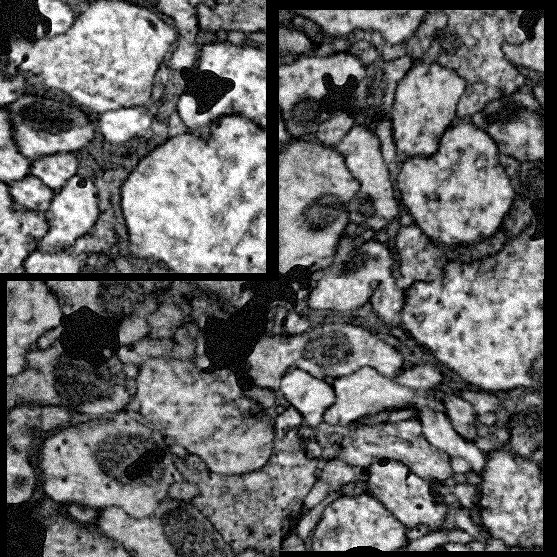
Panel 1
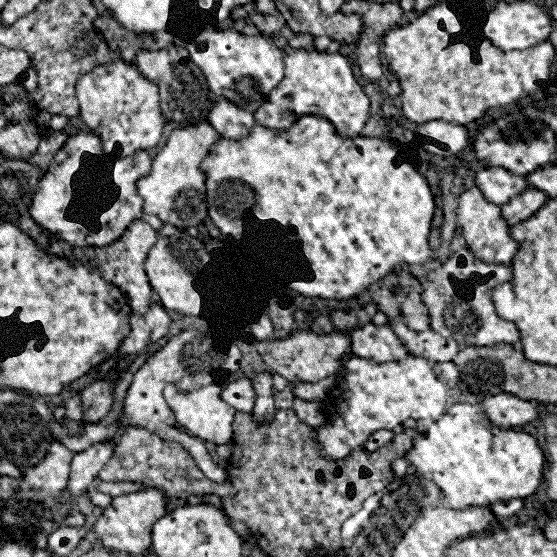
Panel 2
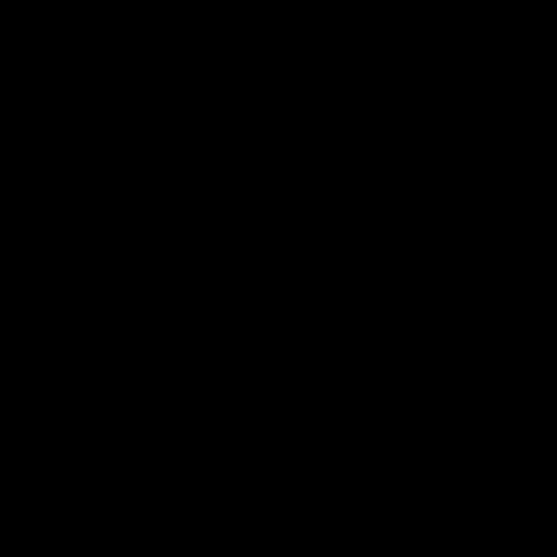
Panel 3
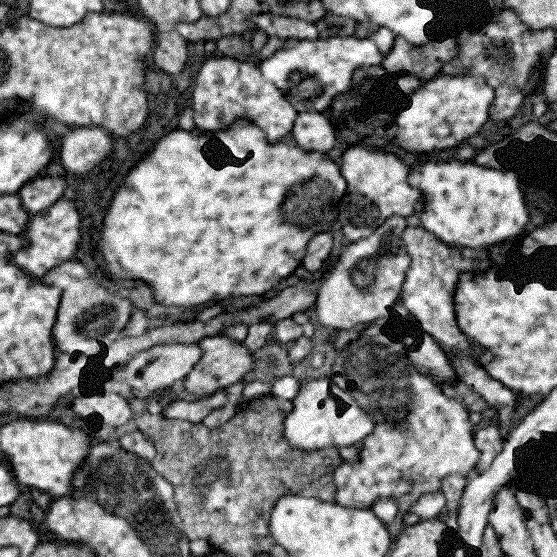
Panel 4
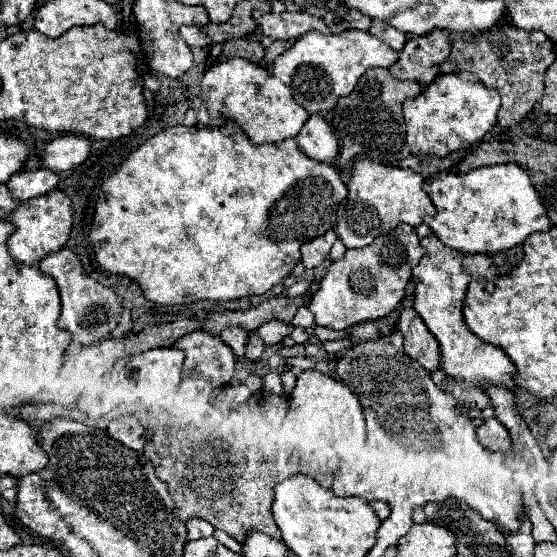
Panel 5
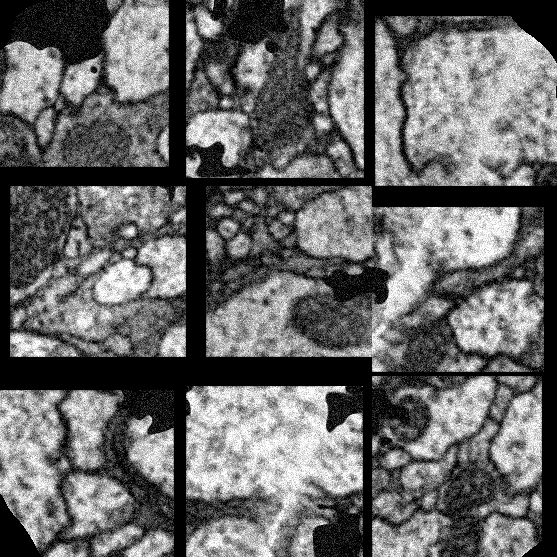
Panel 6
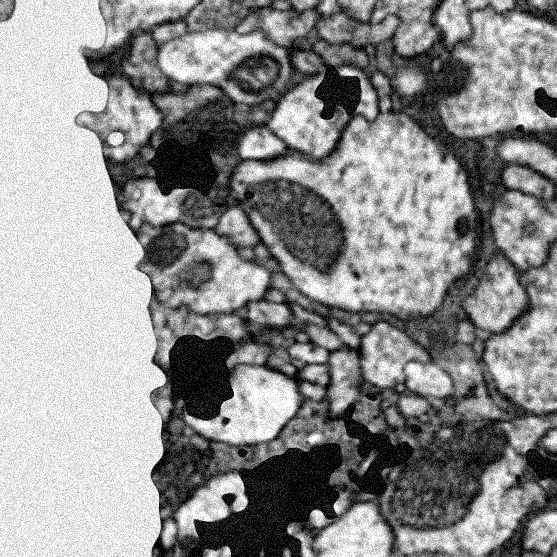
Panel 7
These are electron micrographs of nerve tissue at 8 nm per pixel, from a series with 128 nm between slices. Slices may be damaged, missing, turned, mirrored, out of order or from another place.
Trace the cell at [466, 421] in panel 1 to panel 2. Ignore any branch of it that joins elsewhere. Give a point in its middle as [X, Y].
[98, 400]

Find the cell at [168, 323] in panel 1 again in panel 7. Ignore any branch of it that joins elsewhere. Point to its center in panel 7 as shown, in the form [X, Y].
[466, 332]

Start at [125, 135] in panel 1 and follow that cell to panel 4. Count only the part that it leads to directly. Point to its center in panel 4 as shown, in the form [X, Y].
[80, 151]

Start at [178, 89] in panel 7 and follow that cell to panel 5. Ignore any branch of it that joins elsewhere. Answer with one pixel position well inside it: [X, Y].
[420, 60]

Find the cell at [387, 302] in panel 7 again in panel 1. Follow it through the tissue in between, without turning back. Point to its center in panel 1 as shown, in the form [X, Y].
[252, 211]

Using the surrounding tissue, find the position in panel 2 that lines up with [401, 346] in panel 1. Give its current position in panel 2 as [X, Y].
[139, 353]

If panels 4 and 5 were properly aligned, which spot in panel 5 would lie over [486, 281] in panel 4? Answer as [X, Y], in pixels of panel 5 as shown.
[493, 280]

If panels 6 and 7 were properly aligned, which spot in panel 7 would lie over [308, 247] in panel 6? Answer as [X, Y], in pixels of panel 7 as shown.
[246, 280]

